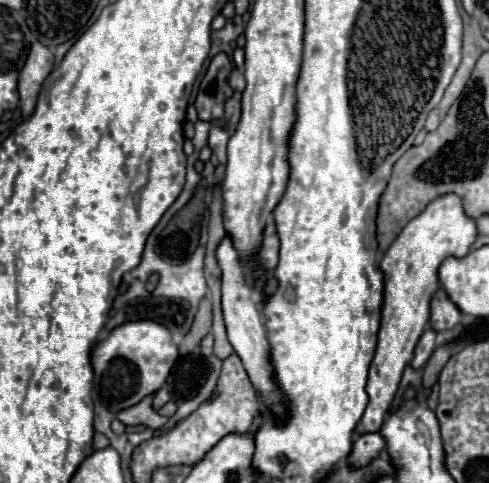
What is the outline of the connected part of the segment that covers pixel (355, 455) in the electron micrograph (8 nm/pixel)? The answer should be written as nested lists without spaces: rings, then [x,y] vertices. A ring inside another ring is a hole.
[[[370,433],[370,435],[360,435],[354,439],[352,451],[348,455],[348,463],[352,467],[366,467],[370,465],[380,451],[384,449],[384,439],[380,437],[380,433]]]

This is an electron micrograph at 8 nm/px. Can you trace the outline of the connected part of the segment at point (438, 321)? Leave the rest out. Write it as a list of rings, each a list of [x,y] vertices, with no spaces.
[[[440,287],[432,299],[432,315],[430,315],[430,327],[434,331],[446,331],[456,327],[462,321],[462,311],[450,301],[446,291]]]

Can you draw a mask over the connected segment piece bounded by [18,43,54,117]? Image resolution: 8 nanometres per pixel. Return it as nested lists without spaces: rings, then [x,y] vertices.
[[[34,43],[30,49],[30,55],[20,71],[18,77],[18,93],[20,93],[20,109],[24,117],[30,117],[34,107],[36,107],[36,99],[38,99],[38,91],[44,83],[44,79],[50,75],[54,67],[54,55],[48,47],[44,47],[42,43]]]

